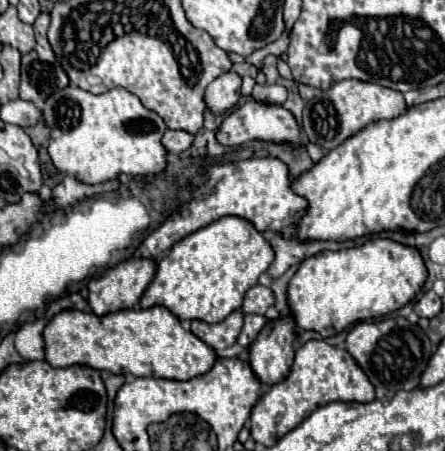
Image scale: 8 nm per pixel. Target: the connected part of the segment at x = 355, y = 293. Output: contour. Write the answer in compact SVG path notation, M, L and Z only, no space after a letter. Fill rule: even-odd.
M371 239L359 247L307 257L287 287L291 317L299 329L333 337L349 325L383 317L405 307L425 283L425 265L417 249L391 239Z

